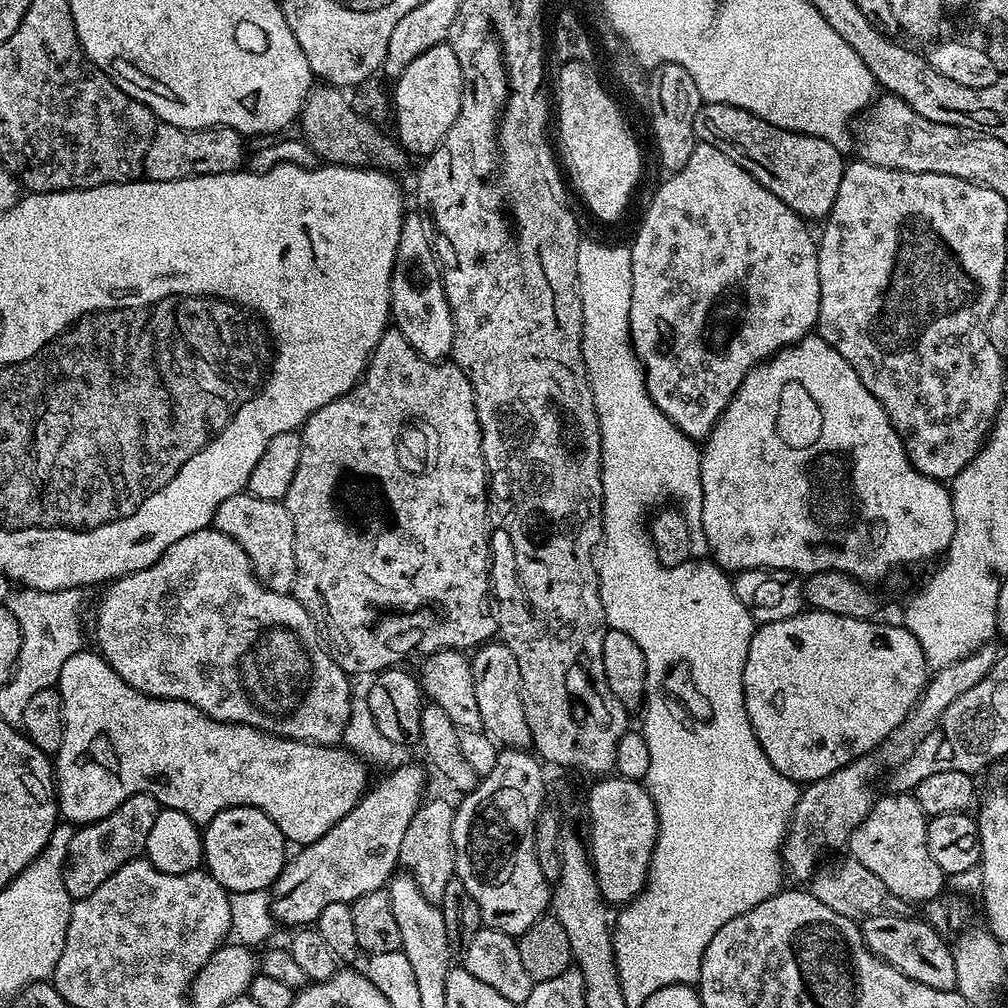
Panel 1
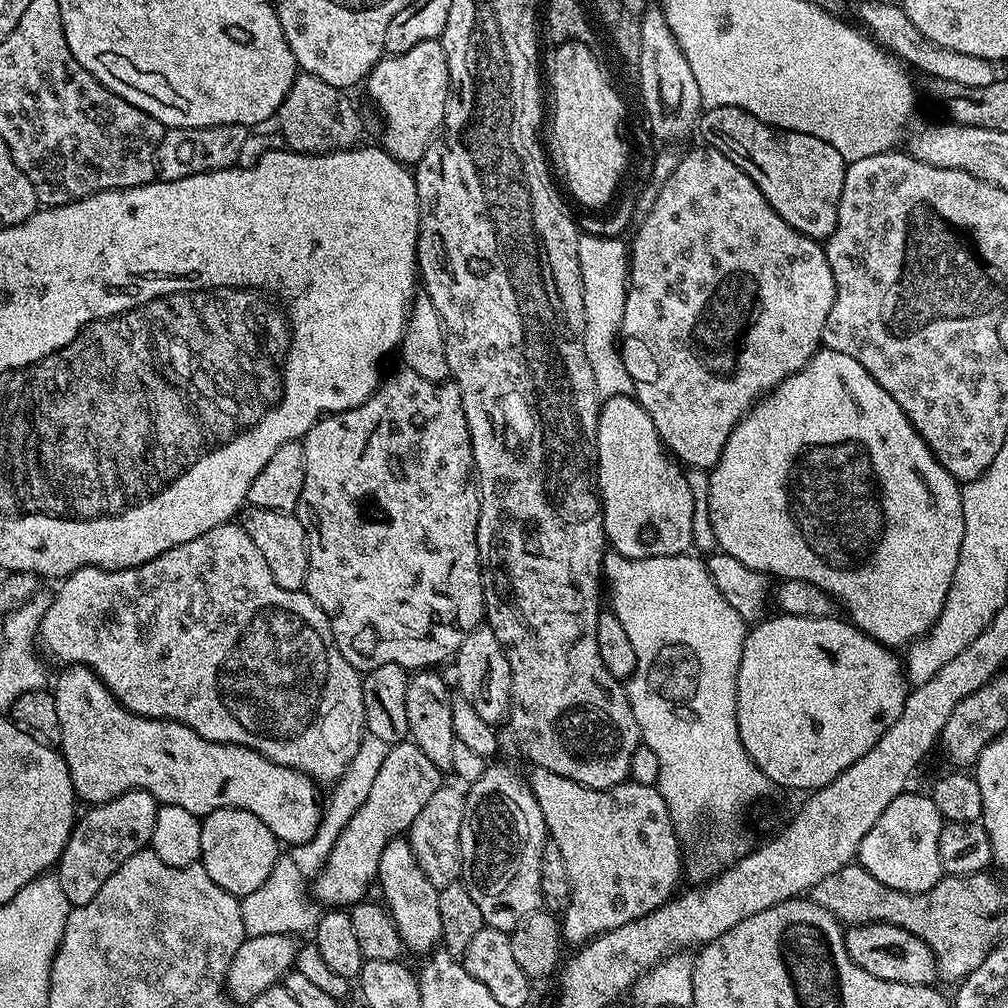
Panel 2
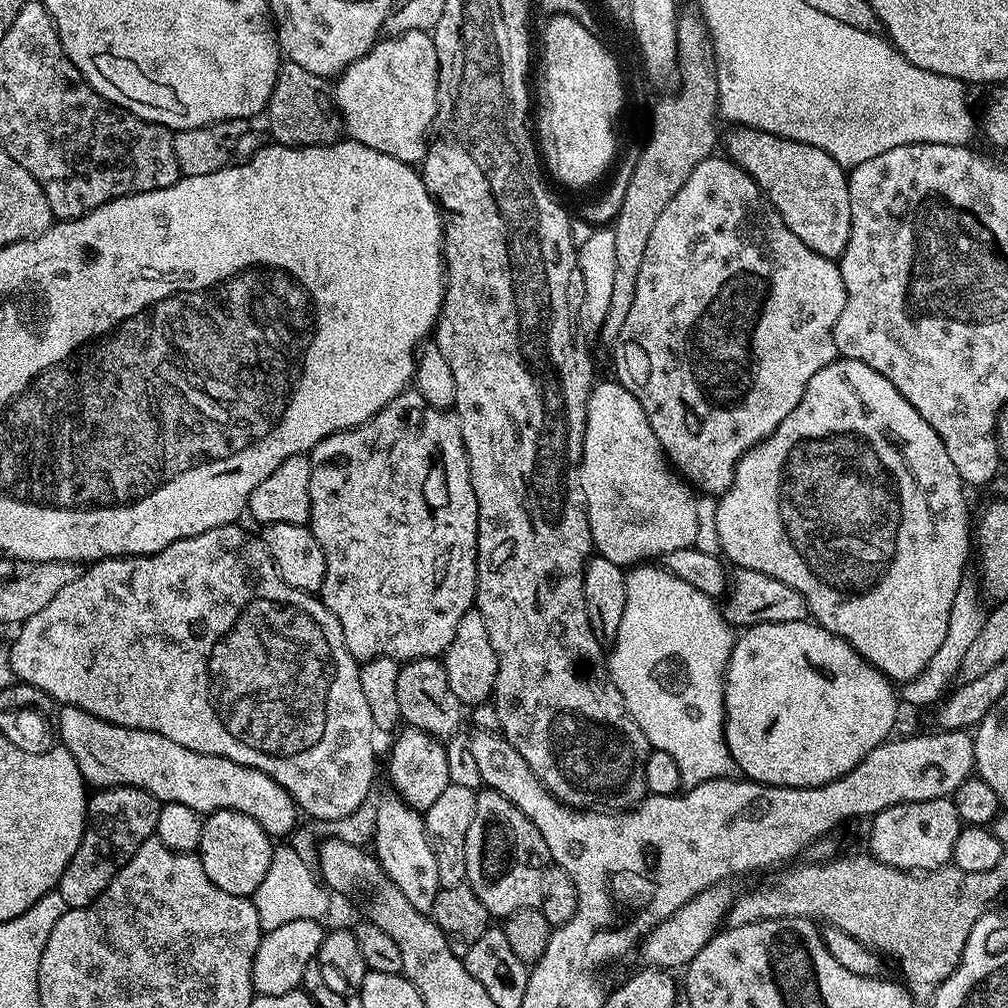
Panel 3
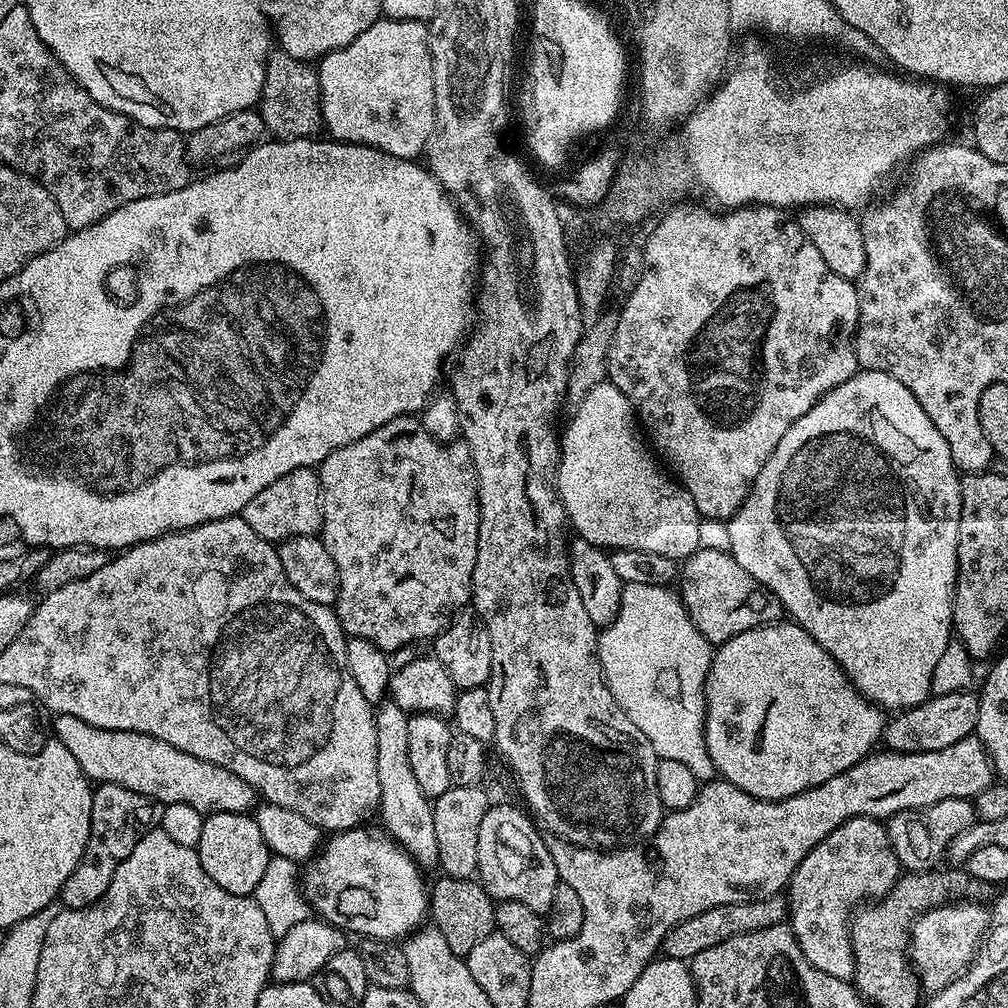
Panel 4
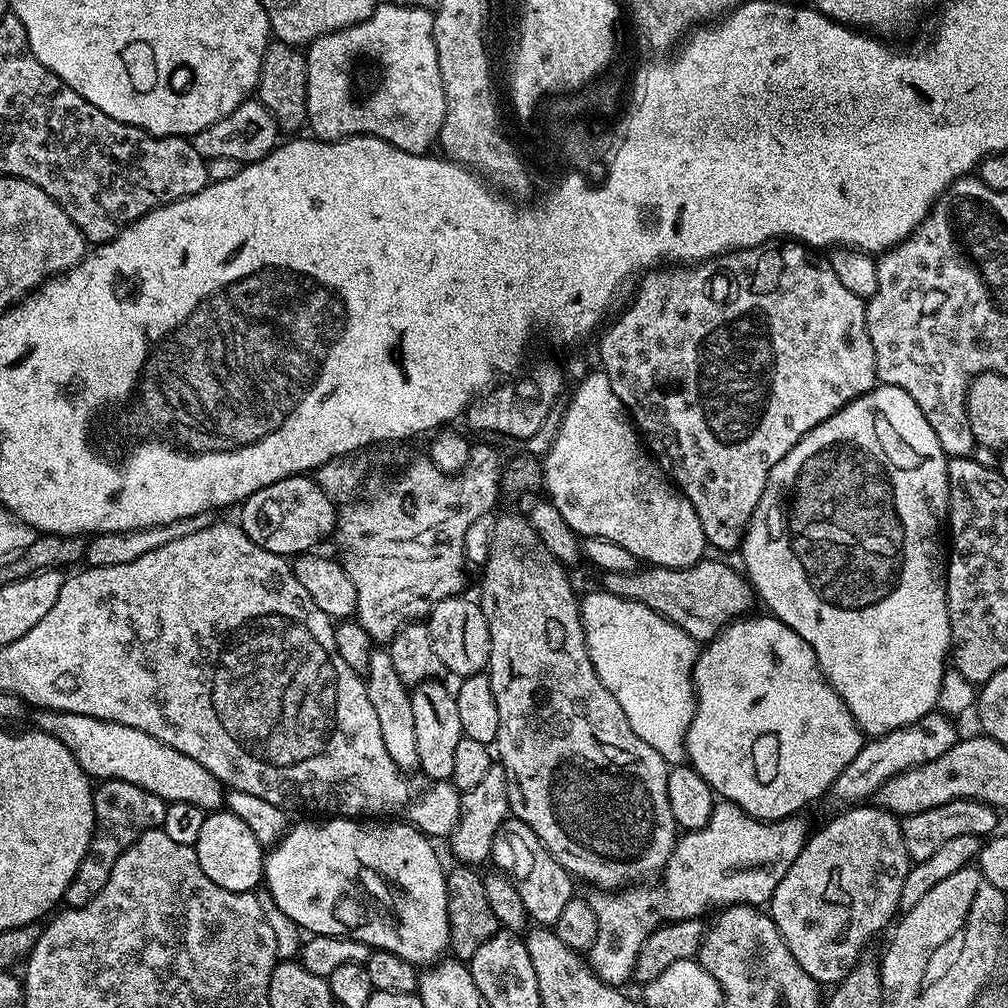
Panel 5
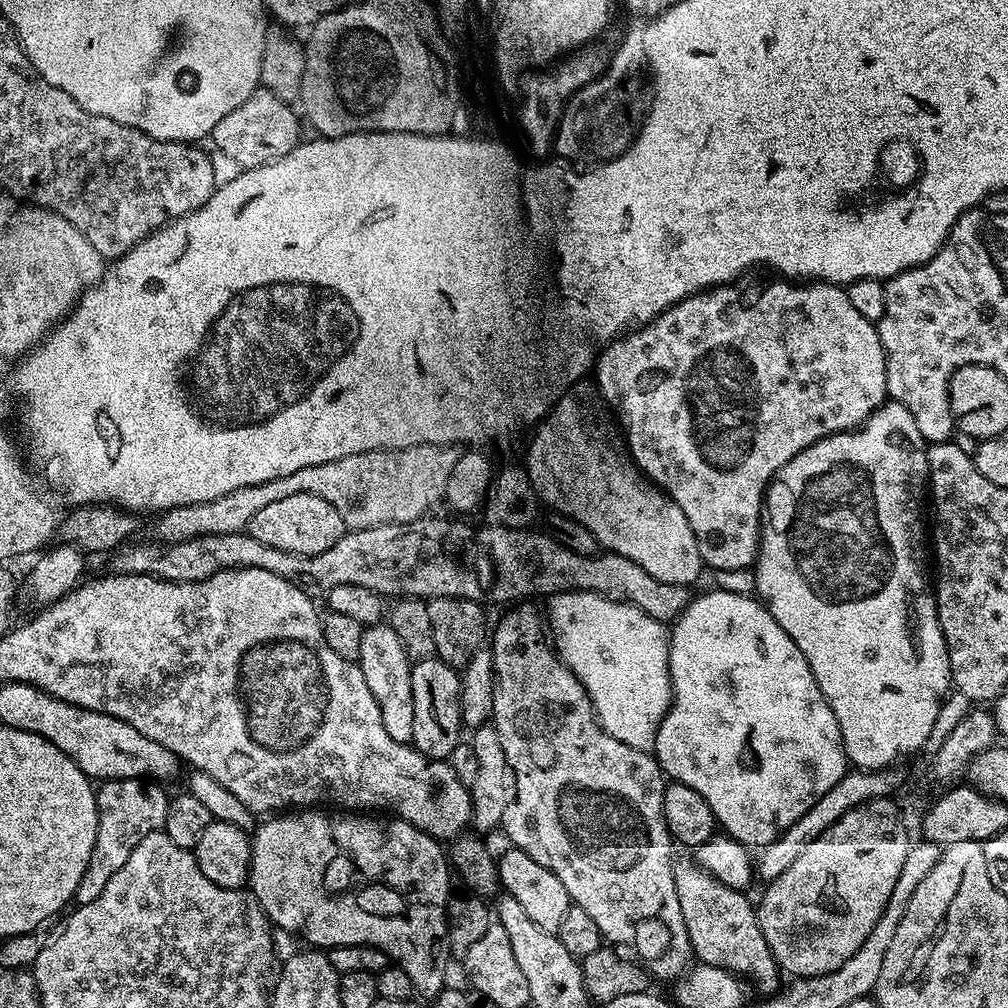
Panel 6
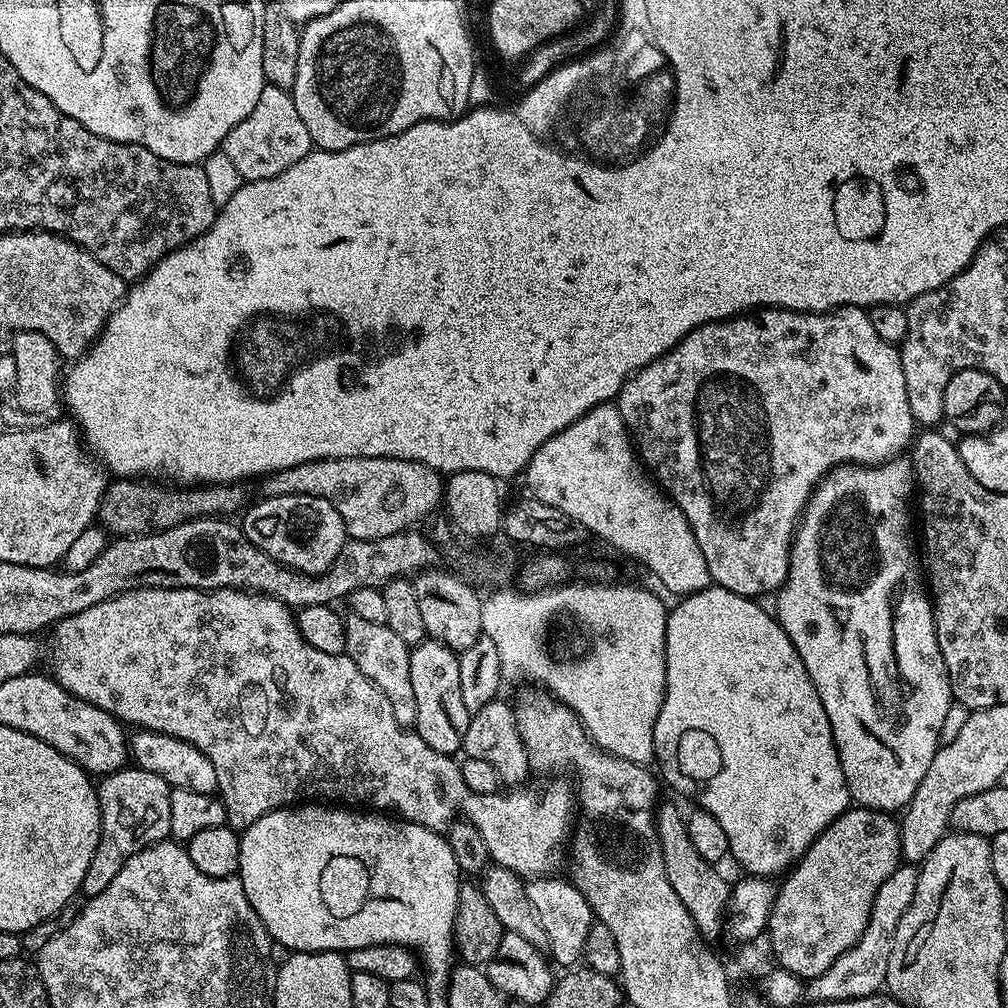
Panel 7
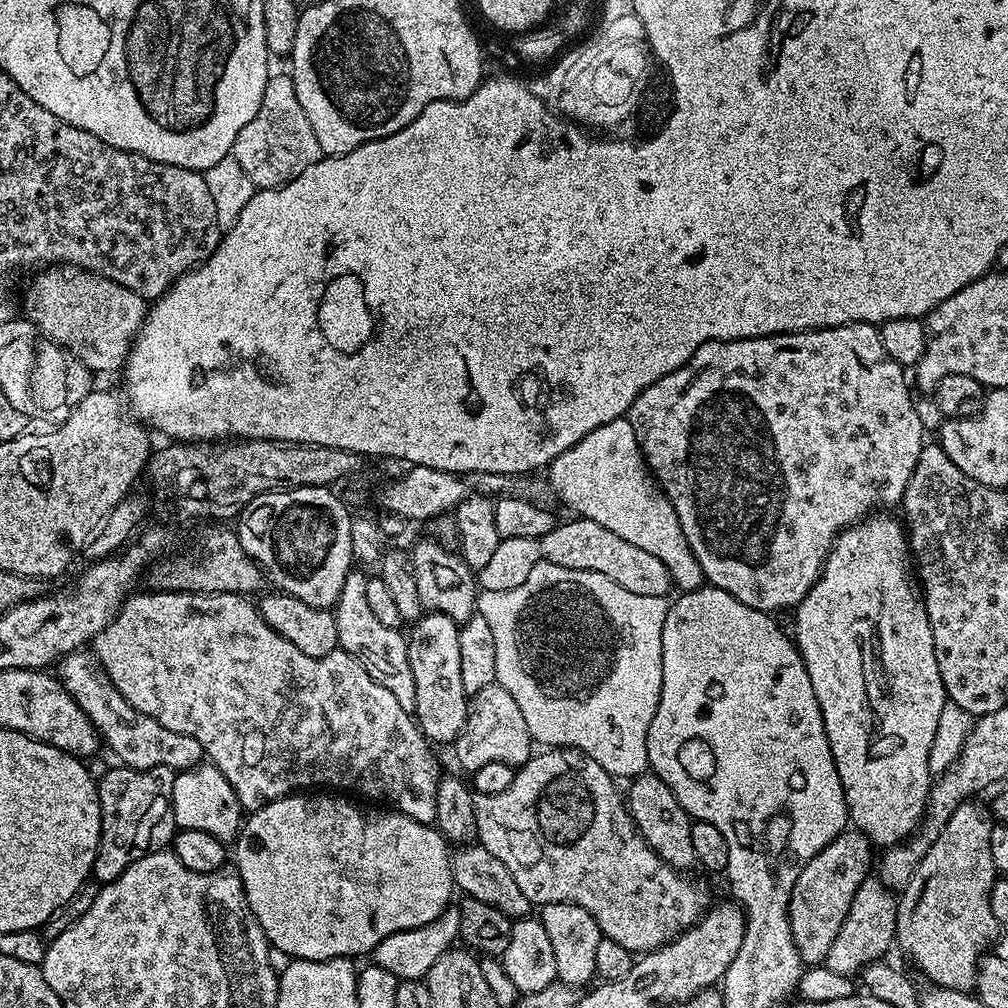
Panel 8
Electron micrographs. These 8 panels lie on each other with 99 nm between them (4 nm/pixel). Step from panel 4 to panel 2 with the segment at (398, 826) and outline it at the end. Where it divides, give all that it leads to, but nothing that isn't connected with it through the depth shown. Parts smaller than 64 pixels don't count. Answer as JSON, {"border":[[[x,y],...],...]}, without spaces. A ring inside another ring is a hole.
{"border":[[[407,839],[392,840],[386,850],[382,850],[382,862],[378,864],[378,888],[379,884],[380,892],[384,895],[383,903],[392,915],[405,949],[409,953],[431,953],[442,941],[442,914],[438,914],[440,889],[430,882],[430,878],[426,878],[422,866],[418,866],[418,858],[414,858],[414,850]]]}

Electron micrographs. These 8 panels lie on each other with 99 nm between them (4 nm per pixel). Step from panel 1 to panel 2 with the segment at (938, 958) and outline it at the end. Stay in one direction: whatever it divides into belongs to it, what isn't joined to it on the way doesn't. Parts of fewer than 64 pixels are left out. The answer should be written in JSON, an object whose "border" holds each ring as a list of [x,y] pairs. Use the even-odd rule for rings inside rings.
{"border":[[[865,924],[852,926],[844,933],[844,945],[854,958],[866,970],[866,974],[874,974],[874,978],[886,978],[886,982],[902,982],[922,986],[937,983],[936,955],[910,930],[902,930],[893,924]]]}

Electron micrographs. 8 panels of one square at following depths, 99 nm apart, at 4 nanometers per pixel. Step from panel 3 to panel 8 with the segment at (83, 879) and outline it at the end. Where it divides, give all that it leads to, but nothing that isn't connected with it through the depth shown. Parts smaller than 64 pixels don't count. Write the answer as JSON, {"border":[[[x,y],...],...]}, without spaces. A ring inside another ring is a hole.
{"border":[[[115,766],[98,780],[100,799],[100,845],[94,858],[92,876],[101,885],[119,878],[138,858],[165,851],[178,829],[172,795],[176,773],[166,766],[150,770]]]}

